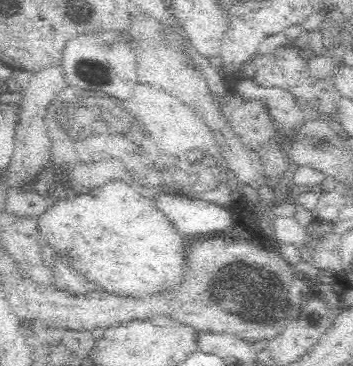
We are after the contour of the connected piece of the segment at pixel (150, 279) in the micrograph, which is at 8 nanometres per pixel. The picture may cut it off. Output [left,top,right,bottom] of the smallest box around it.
[38,180,184,296]

